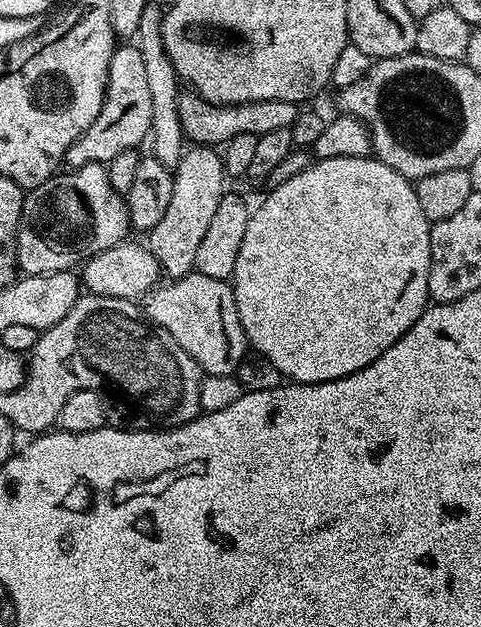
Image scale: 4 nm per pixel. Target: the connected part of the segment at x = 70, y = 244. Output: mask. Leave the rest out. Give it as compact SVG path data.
M87 163L67 173L69 175L57 174L25 194L16 238L16 265L24 275L49 275L59 271L72 271L90 257L125 242L127 235L124 234L130 231L125 196L110 185L105 164Z

